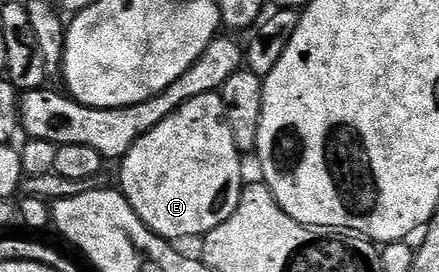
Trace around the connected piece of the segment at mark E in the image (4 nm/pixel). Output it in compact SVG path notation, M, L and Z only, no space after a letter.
M220 93L198 94L198 98L190 98L186 106L174 110L170 118L158 122L154 130L142 134L142 138L138 138L134 146L130 146L130 150L118 164L118 188L145 226L164 240L181 242L187 236L202 238L210 230L214 230L214 226L222 226L222 222L226 222L226 218L230 218L230 214L234 214L238 206L246 183L240 160L242 153L238 146L234 146L234 134L230 134Z

